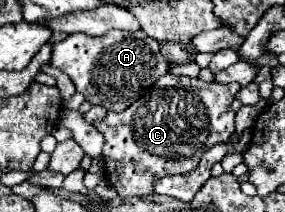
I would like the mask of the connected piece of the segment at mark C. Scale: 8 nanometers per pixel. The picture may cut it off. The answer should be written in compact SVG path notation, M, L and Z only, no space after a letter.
M164 74L144 96L144 104L134 102L124 112L108 112L104 120L94 122L96 130L106 138L102 150L106 178L118 196L148 196L154 192L154 180L192 172L206 150L226 142L236 132L230 104L238 90L238 83L202 82L198 78Z

